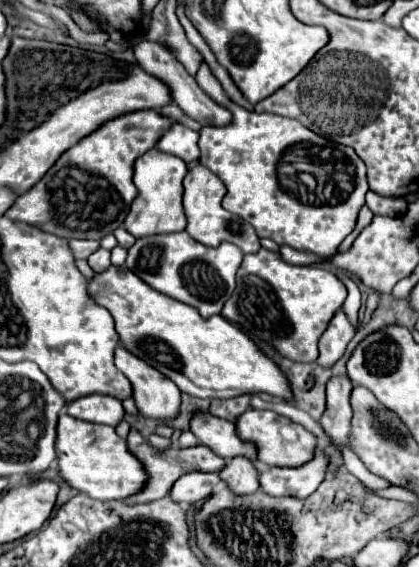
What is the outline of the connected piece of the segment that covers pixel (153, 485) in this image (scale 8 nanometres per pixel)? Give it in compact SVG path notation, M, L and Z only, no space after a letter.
M135 428L129 430L127 442L129 442L131 452L135 456L139 456L139 460L145 464L147 474L149 474L149 482L145 484L145 488L139 494L135 494L135 496L125 500L125 502L131 502L131 504L135 504L135 502L151 502L151 500L159 500L159 498L167 496L171 486L175 484L175 480L179 476L183 476L183 474L189 474L189 472L195 472L195 470L199 470L199 472L219 472L225 466L225 460L221 456L217 456L211 448L201 446L201 444L199 446L191 446L191 448L165 448L165 450L159 452Z

